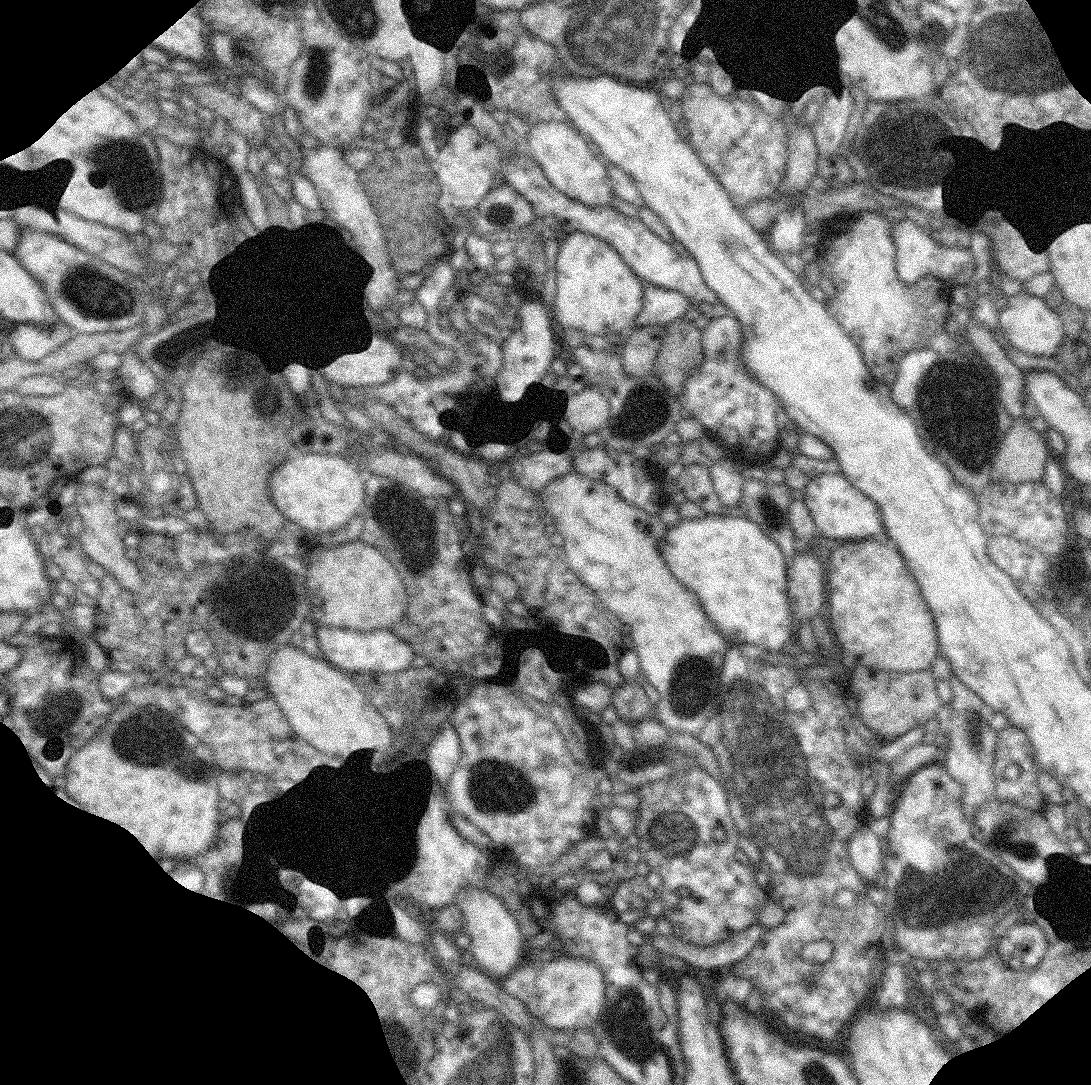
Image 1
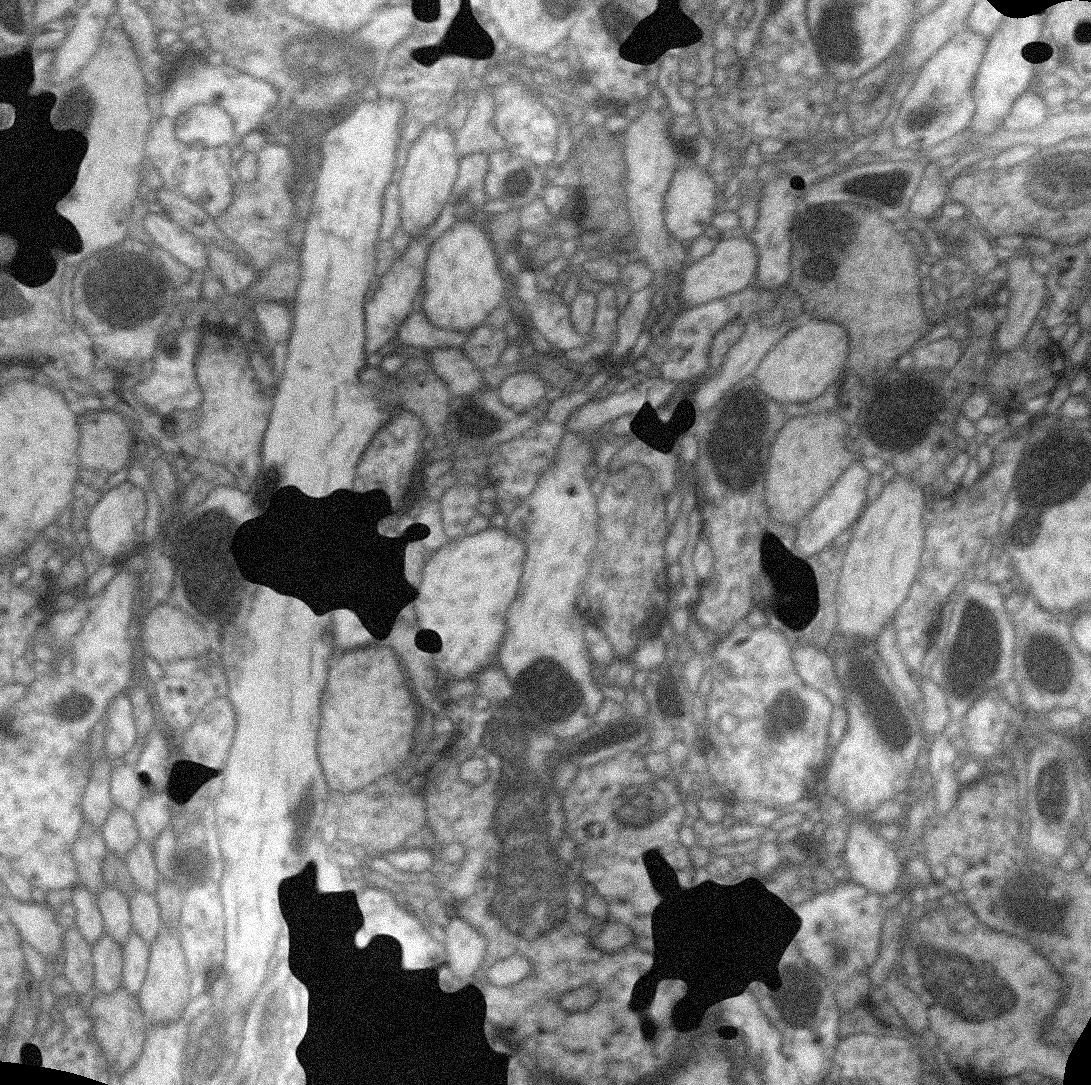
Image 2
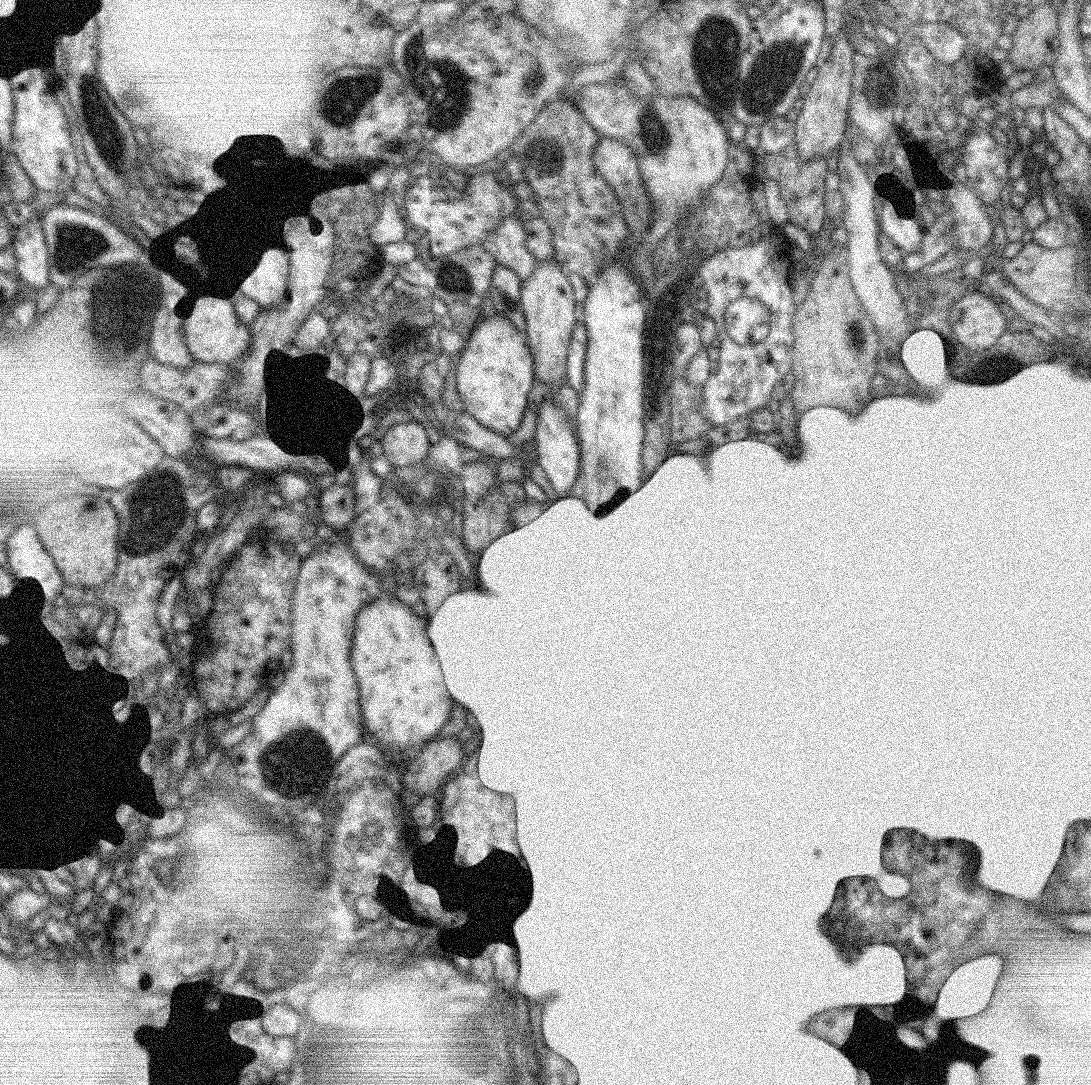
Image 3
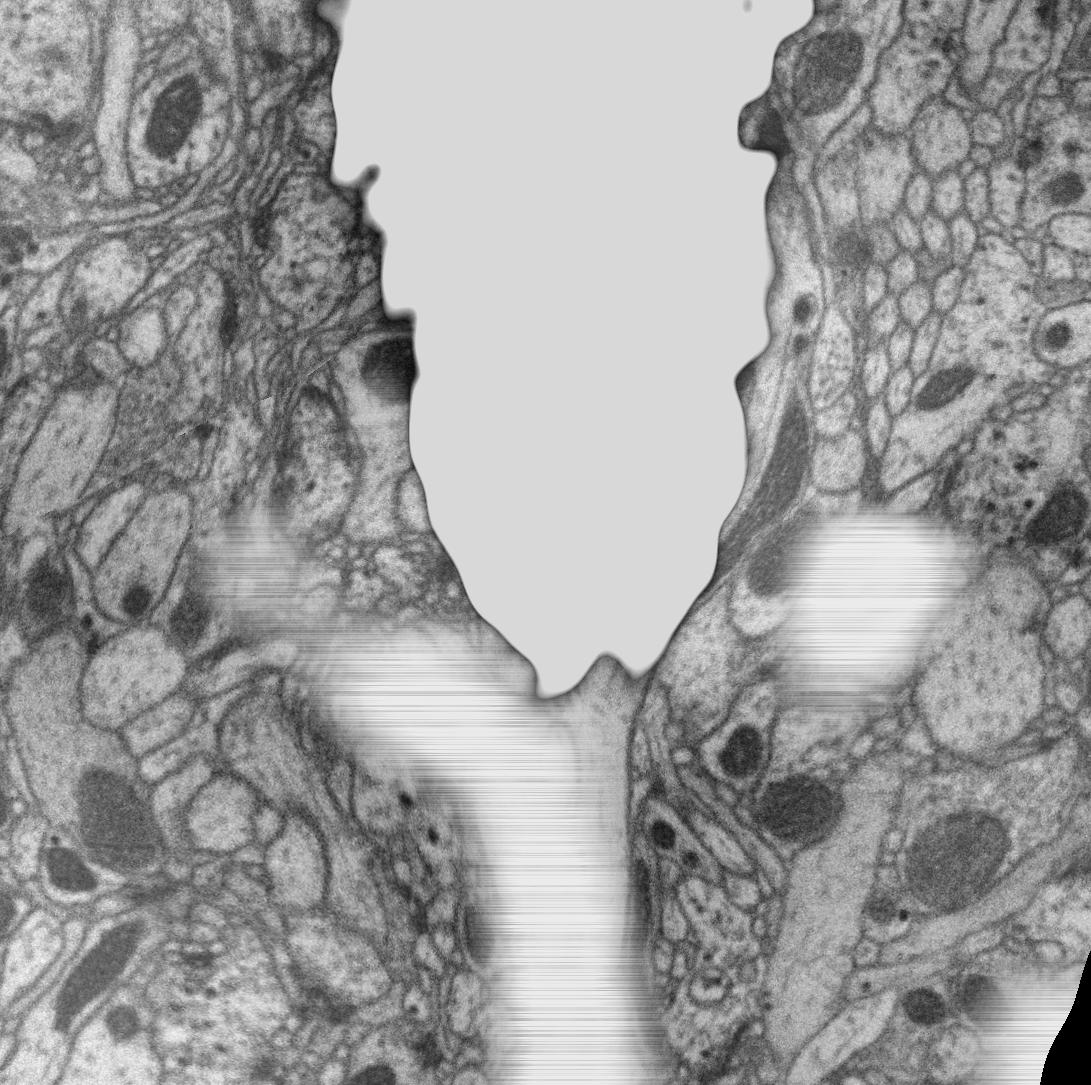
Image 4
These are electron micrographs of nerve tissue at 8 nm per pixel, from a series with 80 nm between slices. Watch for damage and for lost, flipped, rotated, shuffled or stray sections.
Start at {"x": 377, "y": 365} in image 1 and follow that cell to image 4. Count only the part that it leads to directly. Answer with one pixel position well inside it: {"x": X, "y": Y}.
{"x": 219, "y": 819}

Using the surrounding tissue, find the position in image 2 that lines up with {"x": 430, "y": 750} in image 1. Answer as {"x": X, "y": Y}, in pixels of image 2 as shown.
{"x": 817, "y": 649}

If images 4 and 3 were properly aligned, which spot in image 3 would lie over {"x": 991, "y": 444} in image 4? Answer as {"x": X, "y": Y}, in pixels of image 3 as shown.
{"x": 864, "y": 915}

